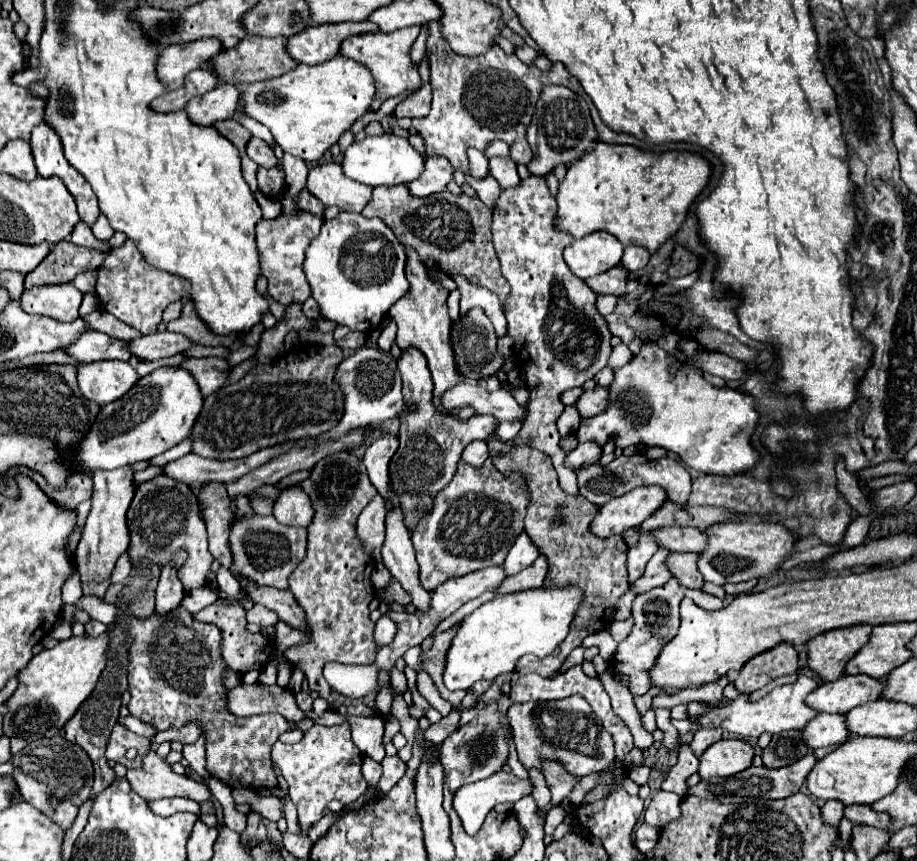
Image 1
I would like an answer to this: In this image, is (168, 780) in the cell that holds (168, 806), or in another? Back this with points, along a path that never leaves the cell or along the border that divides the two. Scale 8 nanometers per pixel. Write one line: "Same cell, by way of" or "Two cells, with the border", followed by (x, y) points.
Two cells, with the border (149, 803), (151, 801), (163, 800), (164, 798), (173, 797), (189, 798), (195, 800), (197, 803), (200, 803)

